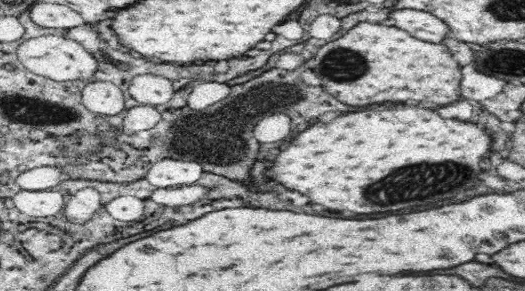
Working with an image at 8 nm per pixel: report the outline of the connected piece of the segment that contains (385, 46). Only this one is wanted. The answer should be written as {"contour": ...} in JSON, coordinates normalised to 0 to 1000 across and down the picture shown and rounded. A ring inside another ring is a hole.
{"contour":[[[691,72],[644,134],[611,158],[598,203],[611,296],[661,361],[779,340],[829,361],[874,347],[878,230],[855,168],[817,141],[798,141],[756,93]]]}

